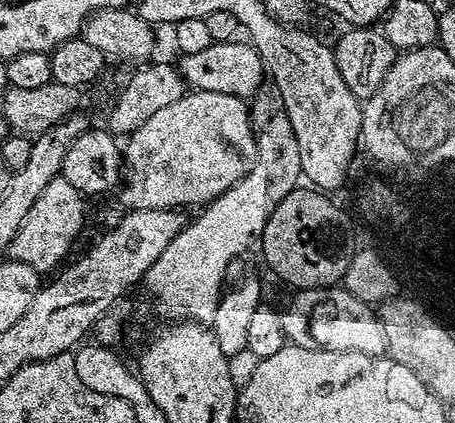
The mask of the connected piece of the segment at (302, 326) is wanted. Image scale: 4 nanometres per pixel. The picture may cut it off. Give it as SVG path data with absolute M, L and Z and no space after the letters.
M325 285L322 289L300 289L290 295L287 306L279 309L281 327L290 344L325 351L357 351L370 357L387 353L385 331L378 312L348 289Z

